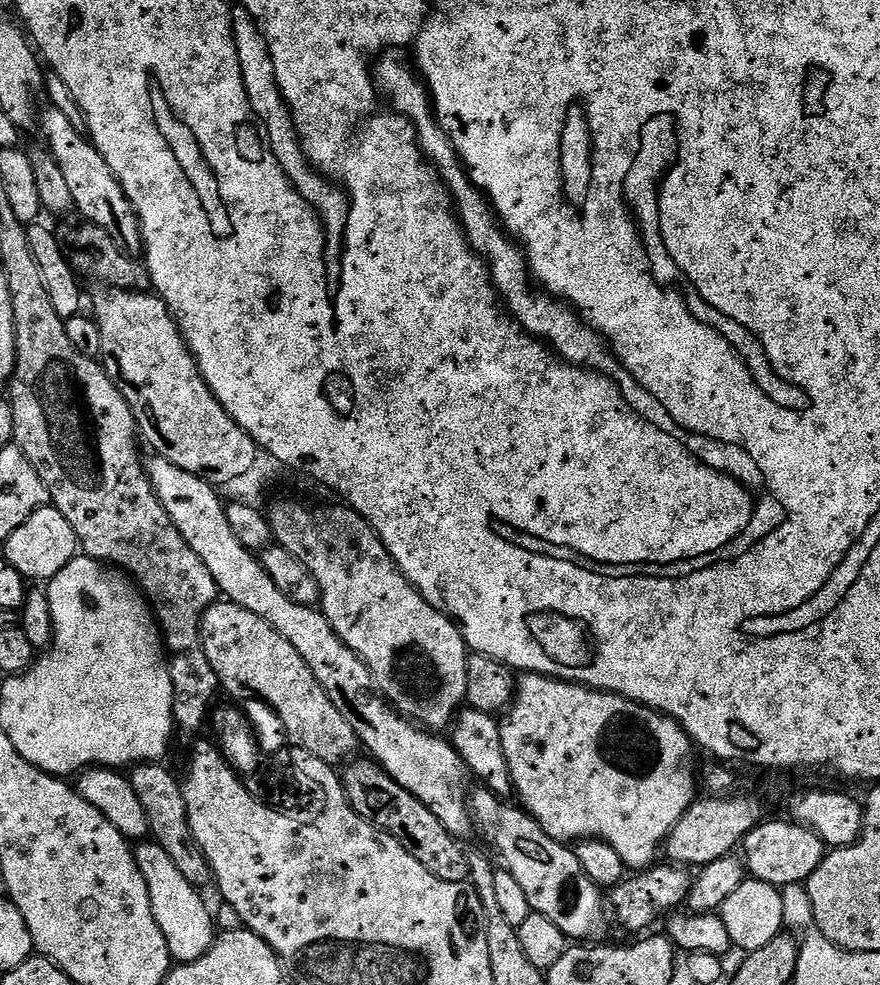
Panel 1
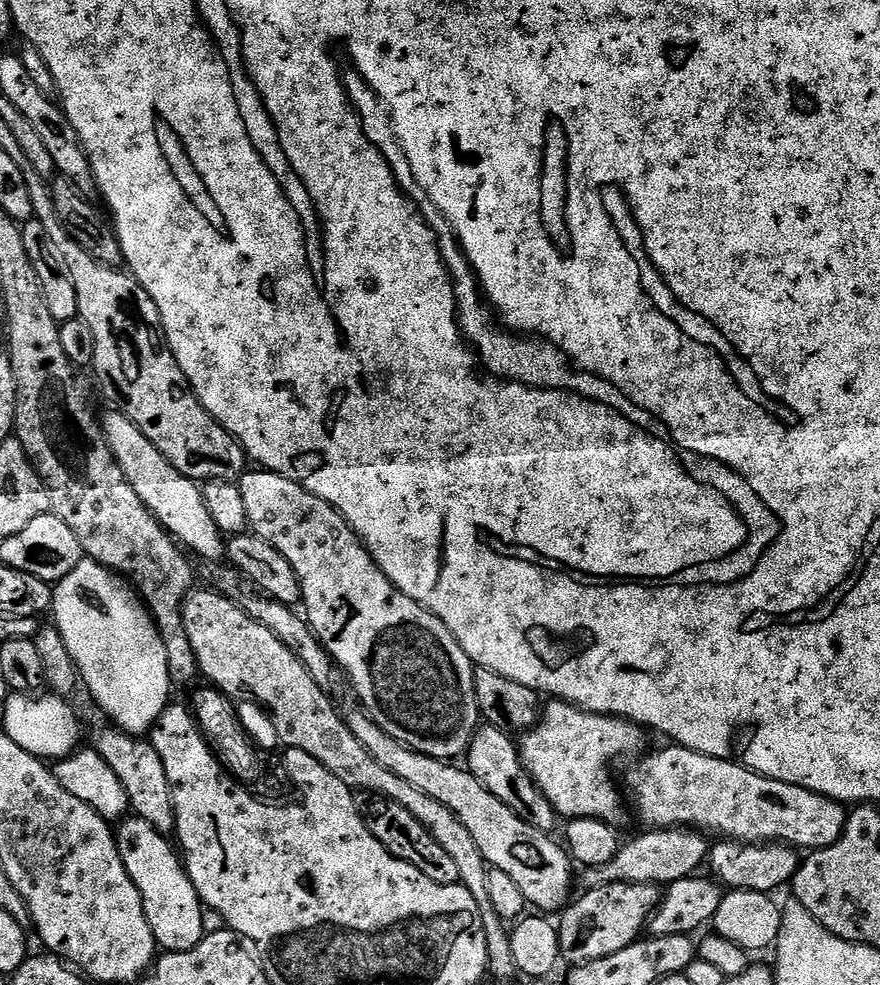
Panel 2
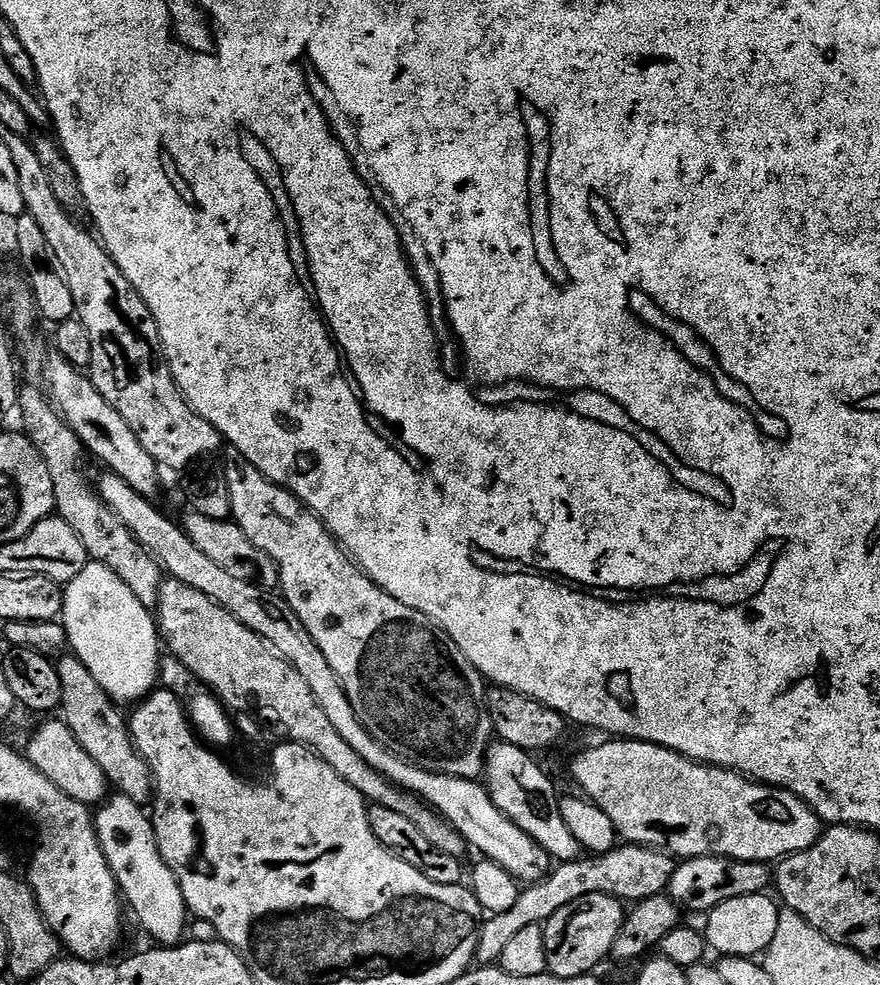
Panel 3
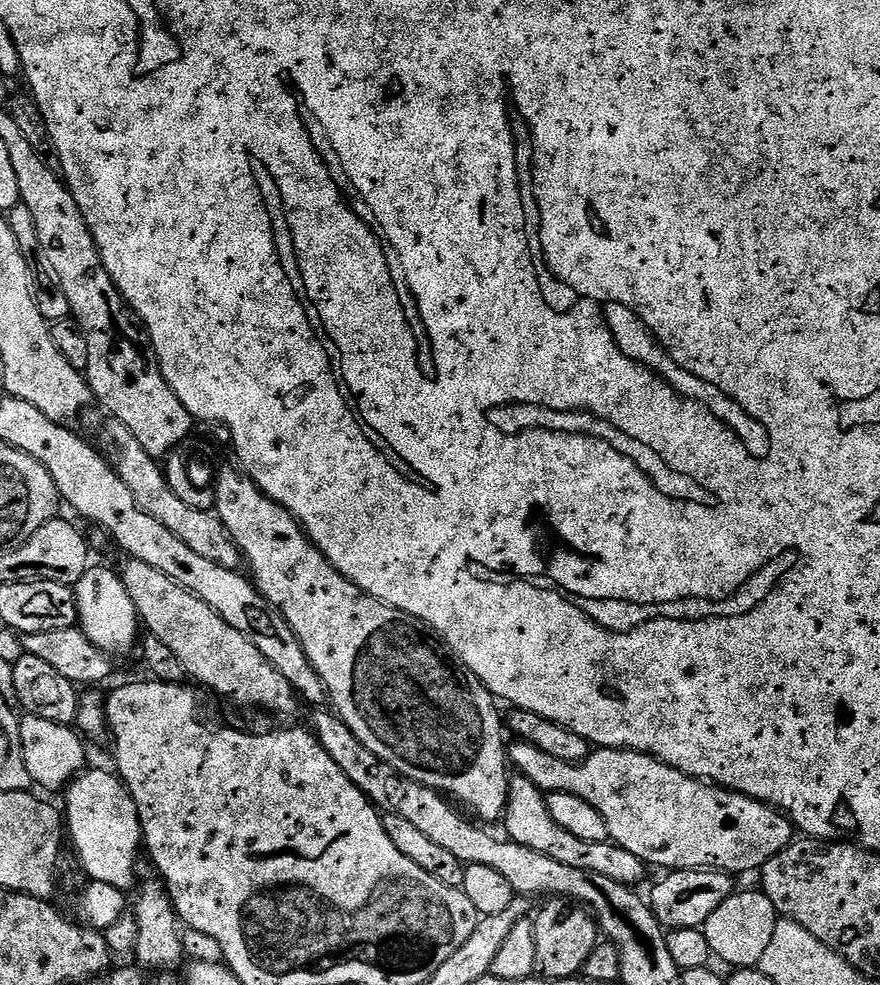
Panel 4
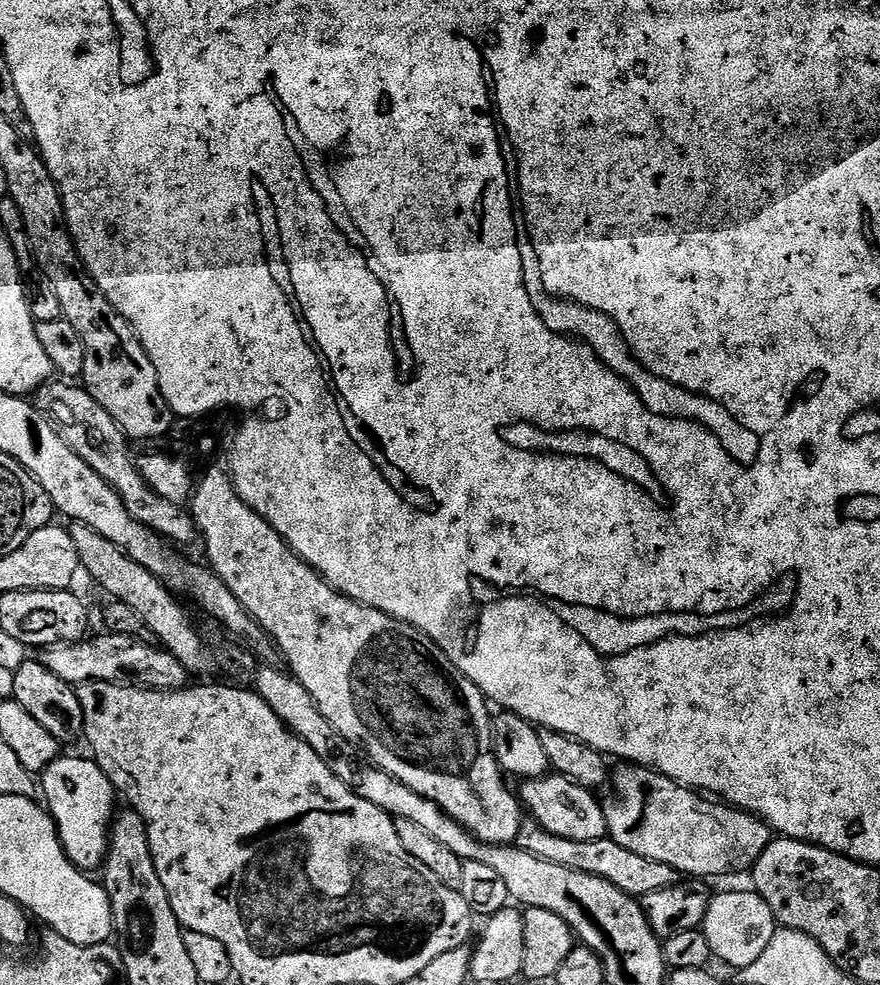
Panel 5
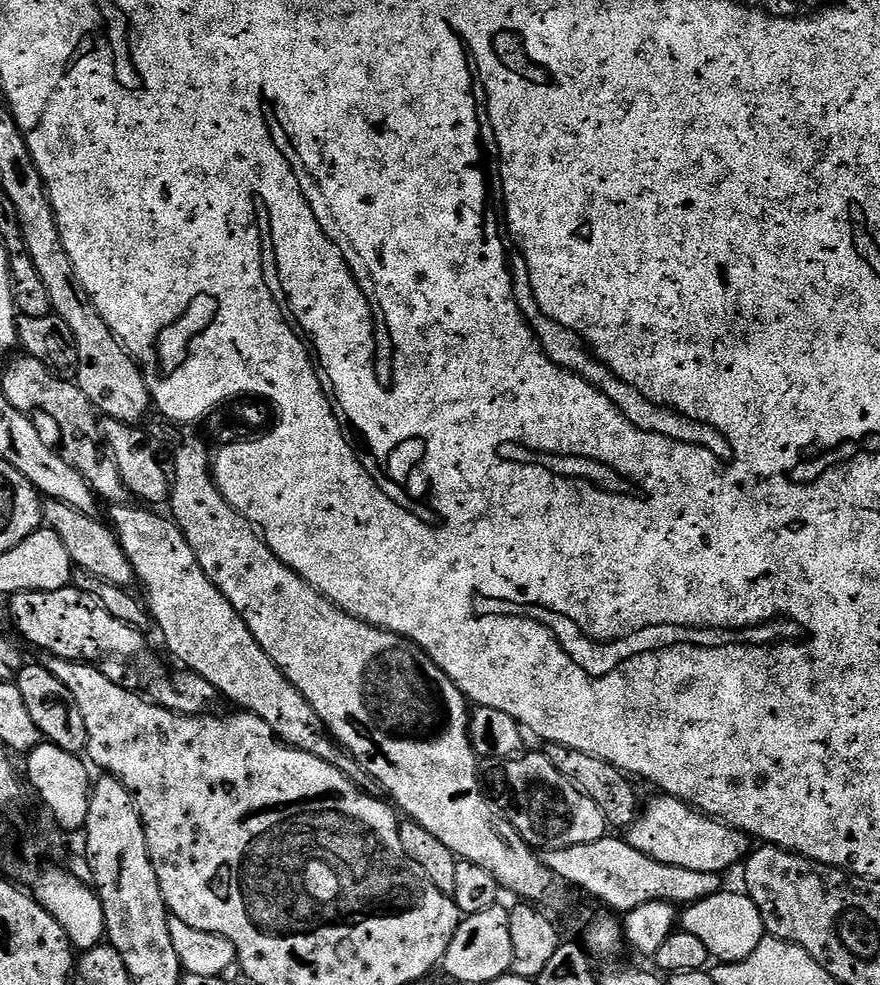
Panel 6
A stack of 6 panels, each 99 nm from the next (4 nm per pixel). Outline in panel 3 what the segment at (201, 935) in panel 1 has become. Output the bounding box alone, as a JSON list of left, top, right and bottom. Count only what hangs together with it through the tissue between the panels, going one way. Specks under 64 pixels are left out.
[94,794,190,946]

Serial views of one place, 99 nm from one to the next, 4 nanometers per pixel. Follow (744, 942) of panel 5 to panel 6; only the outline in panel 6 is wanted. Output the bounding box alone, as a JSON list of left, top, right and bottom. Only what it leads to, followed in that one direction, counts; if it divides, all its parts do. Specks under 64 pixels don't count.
[682,890,766,964]

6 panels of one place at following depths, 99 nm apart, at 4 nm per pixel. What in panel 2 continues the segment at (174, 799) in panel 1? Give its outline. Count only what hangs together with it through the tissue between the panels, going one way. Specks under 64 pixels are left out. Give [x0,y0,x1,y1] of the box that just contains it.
[87,722,176,837]

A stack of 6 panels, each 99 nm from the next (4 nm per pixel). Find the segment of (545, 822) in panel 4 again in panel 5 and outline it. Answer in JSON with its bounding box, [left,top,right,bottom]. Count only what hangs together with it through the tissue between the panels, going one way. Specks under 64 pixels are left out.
[514,818,678,898]

